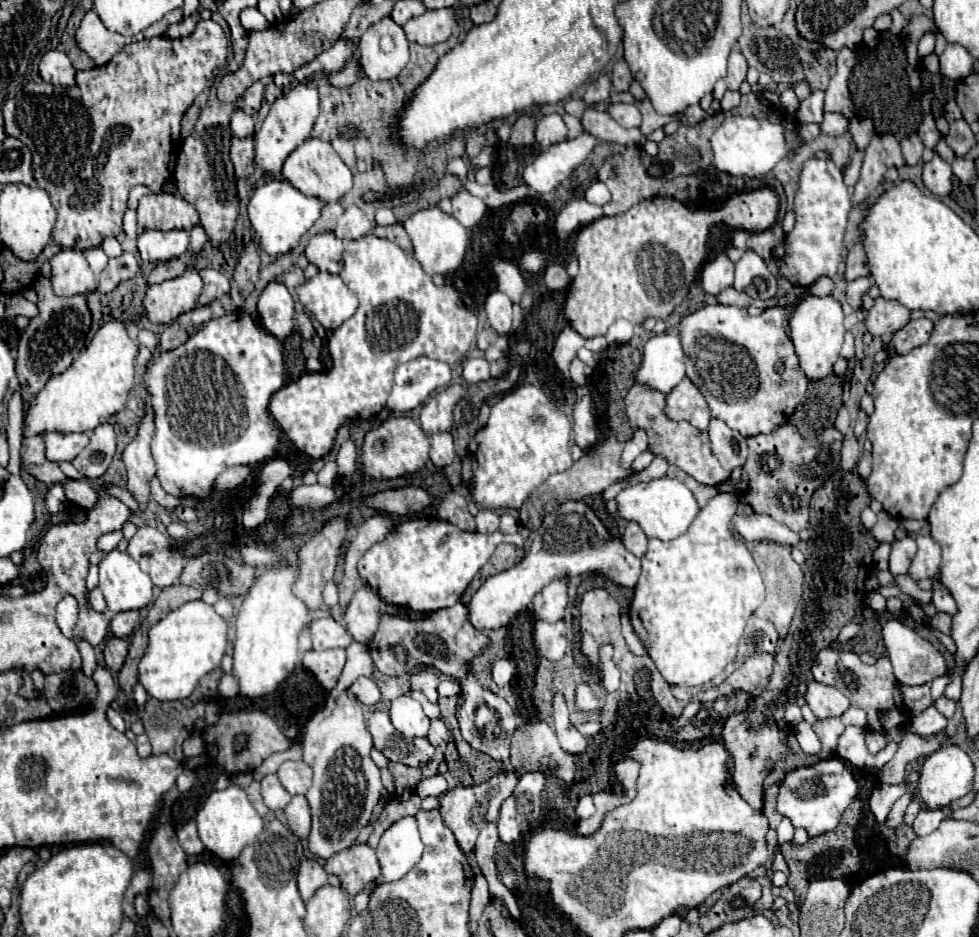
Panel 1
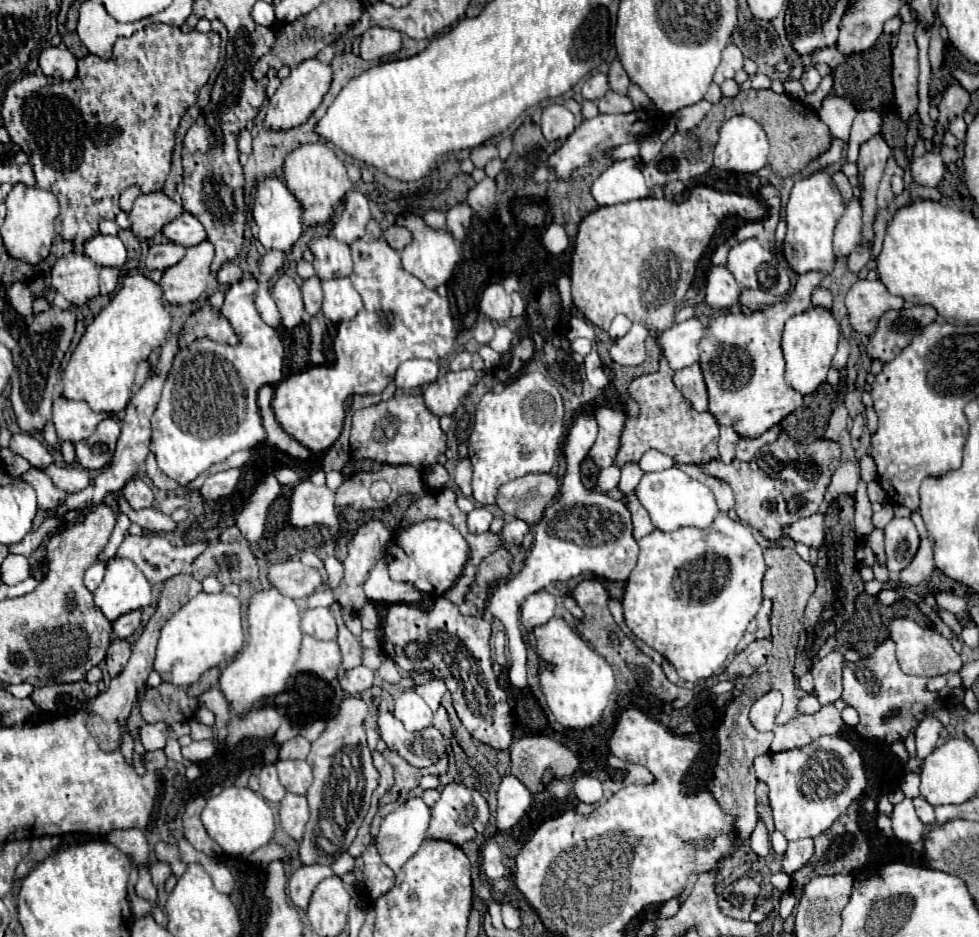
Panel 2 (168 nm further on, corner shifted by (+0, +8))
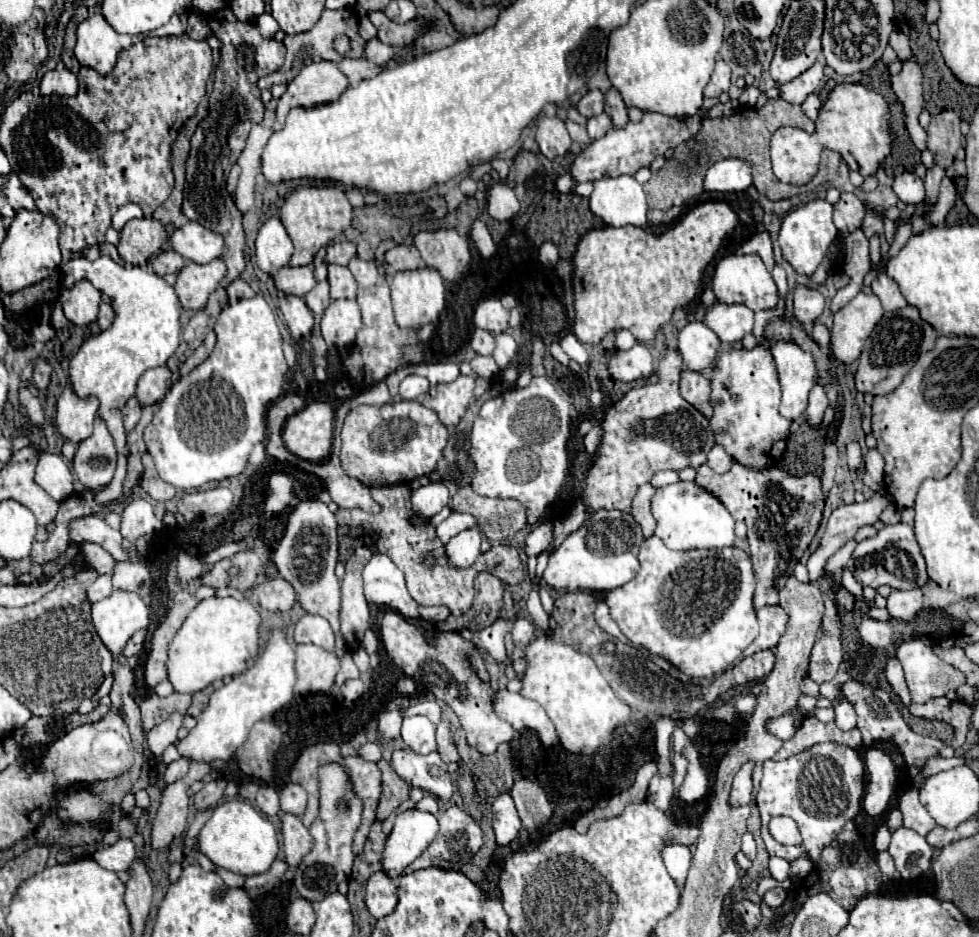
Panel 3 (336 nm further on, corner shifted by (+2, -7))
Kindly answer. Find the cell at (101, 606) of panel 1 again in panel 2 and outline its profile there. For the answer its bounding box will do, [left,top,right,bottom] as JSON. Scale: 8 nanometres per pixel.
[84,563,104,593]

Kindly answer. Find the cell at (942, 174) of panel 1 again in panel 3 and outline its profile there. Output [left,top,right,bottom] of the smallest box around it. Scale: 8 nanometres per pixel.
[892,172,924,204]

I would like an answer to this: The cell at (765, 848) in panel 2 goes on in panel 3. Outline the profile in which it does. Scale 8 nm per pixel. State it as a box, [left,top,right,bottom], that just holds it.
[740,832,756,860]

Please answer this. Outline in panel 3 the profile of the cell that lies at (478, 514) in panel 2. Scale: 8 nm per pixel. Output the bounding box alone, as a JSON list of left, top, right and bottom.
[446,528,480,570]

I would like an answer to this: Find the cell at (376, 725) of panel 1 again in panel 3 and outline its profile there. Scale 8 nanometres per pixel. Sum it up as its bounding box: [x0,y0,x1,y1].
[392,748,454,800]

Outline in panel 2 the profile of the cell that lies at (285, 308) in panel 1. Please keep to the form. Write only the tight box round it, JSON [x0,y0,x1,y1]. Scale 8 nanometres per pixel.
[272,275,304,329]

